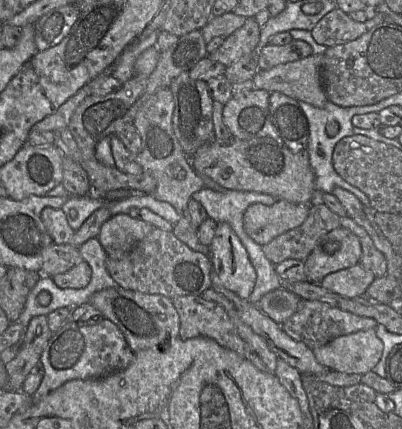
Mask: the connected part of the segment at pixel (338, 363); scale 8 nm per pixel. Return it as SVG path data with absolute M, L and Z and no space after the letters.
M368 329L337 337L312 352L329 370L363 375L373 371L380 361L383 343L376 336L375 329Z

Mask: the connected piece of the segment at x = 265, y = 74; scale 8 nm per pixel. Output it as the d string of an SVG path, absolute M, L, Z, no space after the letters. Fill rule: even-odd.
M312 54L304 59L260 69L252 78L255 89L281 92L298 102L324 107L328 98L322 86L324 55Z

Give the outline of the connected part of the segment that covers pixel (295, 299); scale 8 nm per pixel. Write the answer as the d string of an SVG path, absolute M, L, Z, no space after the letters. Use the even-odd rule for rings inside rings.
M280 287L263 295L256 306L281 325L298 310L302 301L297 294Z

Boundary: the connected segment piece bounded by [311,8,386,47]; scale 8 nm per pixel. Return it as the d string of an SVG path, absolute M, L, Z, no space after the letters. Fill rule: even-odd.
M335 8L327 13L311 30L315 41L326 47L333 47L353 41L368 32L375 25L383 22L386 16L378 13L374 18L358 22Z

